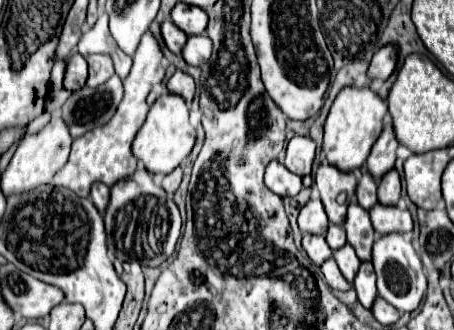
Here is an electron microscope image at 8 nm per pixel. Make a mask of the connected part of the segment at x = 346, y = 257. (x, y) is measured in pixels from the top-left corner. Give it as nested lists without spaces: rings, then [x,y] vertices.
[[[346,244],[344,248],[340,248],[340,250],[334,252],[334,258],[336,258],[336,262],[338,262],[340,272],[344,274],[344,278],[352,284],[354,278],[356,278],[356,270],[360,268],[360,260],[358,260],[354,248],[350,244]]]

